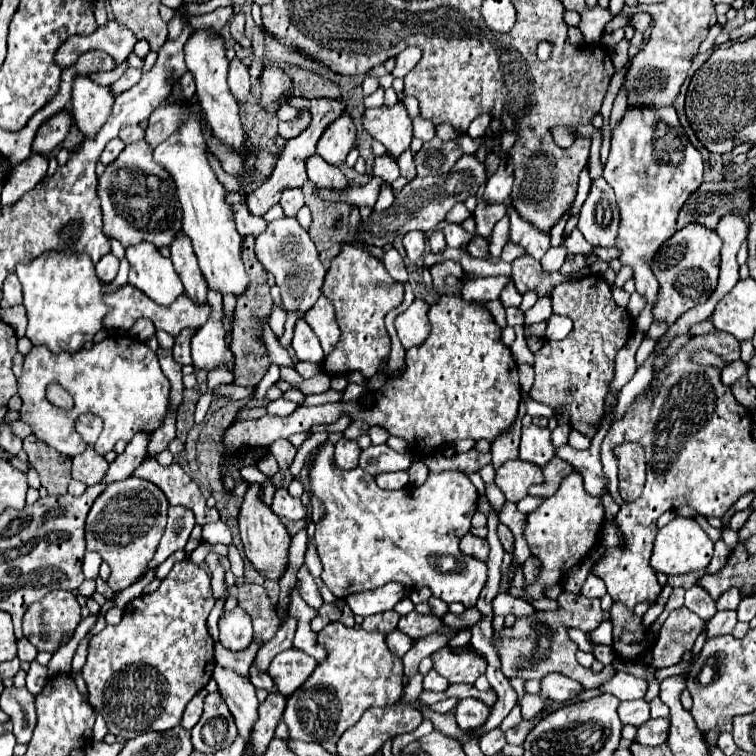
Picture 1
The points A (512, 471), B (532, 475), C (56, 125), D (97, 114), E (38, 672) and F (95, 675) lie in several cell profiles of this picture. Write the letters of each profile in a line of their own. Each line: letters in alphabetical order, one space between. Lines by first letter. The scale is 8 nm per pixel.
A B
C
D
E
F

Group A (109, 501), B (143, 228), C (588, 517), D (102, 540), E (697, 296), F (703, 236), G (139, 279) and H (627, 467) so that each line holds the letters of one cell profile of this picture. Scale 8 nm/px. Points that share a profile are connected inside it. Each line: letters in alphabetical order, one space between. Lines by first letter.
A D
B
C
E F
G
H

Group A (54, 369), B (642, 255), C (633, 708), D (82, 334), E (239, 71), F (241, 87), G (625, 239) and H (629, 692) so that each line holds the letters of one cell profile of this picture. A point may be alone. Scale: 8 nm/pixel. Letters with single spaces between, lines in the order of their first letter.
A
B G
C
D
E F
H

